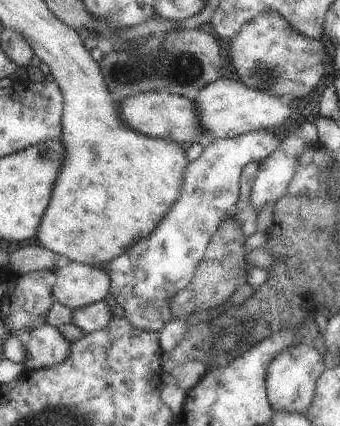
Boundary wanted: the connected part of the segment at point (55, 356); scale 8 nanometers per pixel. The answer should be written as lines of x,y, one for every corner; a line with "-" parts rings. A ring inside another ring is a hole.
46,323
21,334
20,338
24,341
24,366
28,371
60,364
68,356
72,346
72,343
58,332
58,327
54,328

